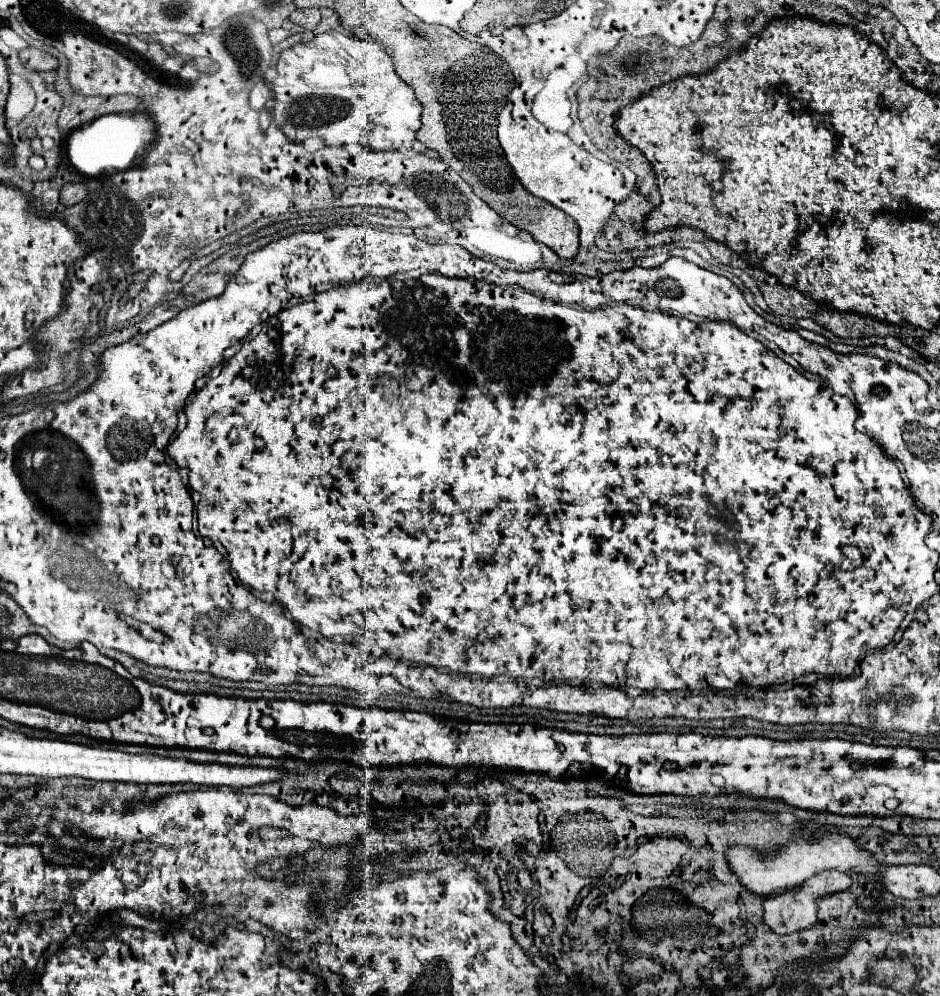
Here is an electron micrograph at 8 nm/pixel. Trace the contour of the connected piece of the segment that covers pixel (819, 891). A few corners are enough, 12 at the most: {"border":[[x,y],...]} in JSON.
{"border":[[821,872],[767,898],[765,922],[775,934],[813,928],[817,904],[845,892],[851,878]]}

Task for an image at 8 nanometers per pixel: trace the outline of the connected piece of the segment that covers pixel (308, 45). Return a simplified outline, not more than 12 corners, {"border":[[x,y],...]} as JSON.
{"border":[[377,42],[281,52],[273,120],[293,142],[407,150],[421,104]]}

